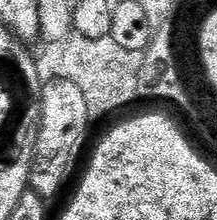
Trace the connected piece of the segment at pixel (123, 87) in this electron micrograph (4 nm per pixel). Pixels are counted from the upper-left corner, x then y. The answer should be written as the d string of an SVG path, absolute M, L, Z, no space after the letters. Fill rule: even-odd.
M76 32L65 39L48 41L42 47L44 49L35 57L40 82L69 79L69 83L75 84L85 95L85 103L96 118L134 103L141 89L139 76L144 51L128 51L110 36L105 39L85 39Z

